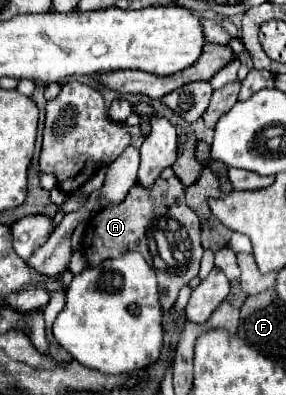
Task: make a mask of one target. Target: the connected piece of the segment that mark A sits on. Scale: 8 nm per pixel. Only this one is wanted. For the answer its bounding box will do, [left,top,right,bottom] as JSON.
[84,176,202,312]

